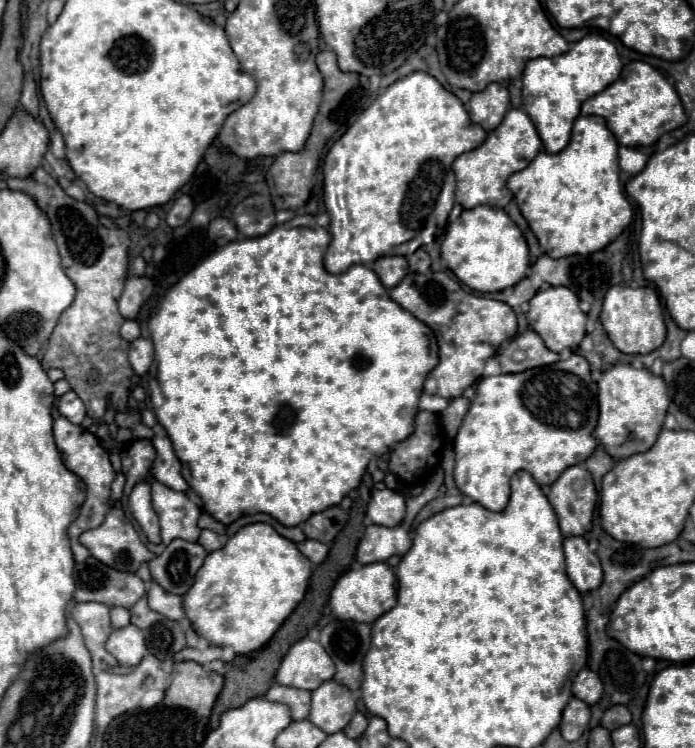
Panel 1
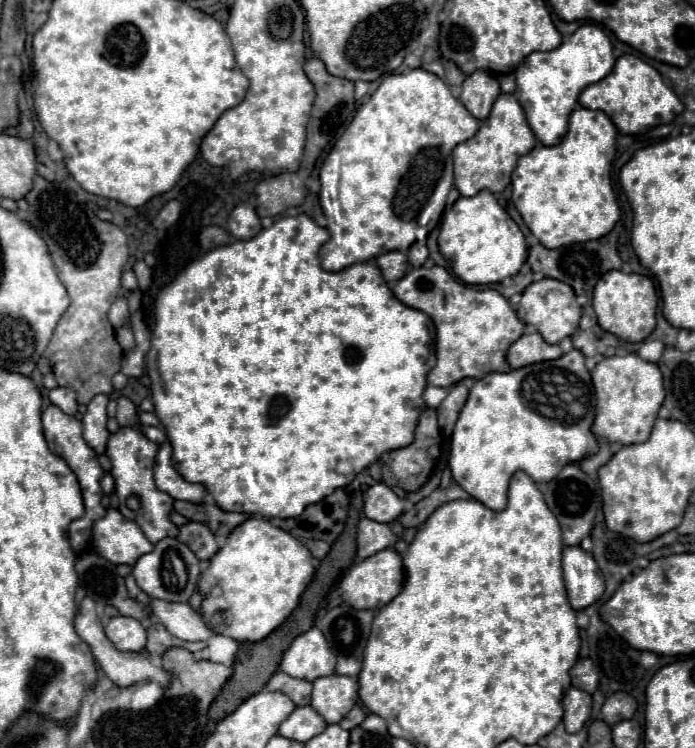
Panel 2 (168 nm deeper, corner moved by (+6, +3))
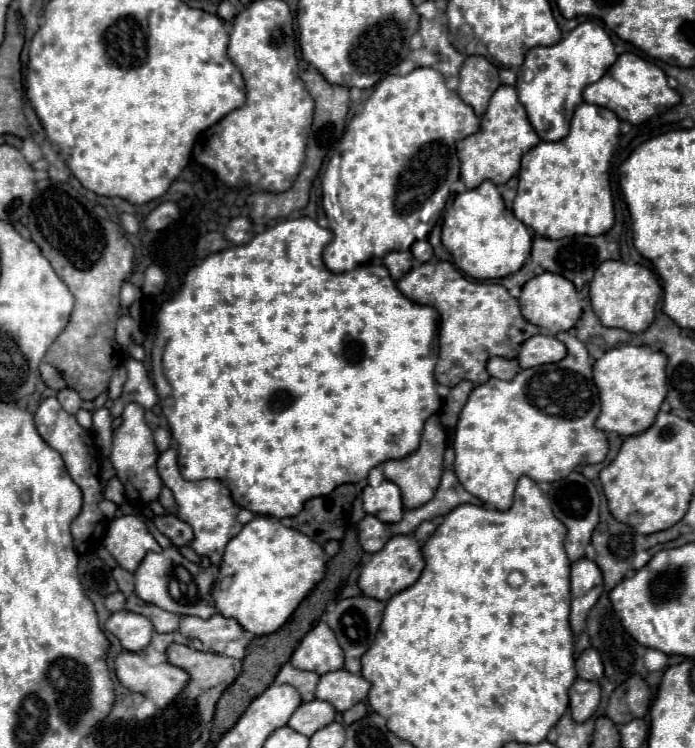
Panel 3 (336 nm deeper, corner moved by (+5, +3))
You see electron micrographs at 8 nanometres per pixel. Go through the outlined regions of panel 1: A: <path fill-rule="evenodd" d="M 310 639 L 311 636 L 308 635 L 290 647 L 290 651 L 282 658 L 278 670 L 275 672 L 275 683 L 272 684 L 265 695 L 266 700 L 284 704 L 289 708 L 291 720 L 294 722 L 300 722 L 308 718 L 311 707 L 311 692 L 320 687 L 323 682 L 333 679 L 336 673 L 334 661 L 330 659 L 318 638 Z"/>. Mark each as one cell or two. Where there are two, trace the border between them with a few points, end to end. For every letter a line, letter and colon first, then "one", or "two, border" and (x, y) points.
A: two, border (274, 683), (292, 687), (310, 692)

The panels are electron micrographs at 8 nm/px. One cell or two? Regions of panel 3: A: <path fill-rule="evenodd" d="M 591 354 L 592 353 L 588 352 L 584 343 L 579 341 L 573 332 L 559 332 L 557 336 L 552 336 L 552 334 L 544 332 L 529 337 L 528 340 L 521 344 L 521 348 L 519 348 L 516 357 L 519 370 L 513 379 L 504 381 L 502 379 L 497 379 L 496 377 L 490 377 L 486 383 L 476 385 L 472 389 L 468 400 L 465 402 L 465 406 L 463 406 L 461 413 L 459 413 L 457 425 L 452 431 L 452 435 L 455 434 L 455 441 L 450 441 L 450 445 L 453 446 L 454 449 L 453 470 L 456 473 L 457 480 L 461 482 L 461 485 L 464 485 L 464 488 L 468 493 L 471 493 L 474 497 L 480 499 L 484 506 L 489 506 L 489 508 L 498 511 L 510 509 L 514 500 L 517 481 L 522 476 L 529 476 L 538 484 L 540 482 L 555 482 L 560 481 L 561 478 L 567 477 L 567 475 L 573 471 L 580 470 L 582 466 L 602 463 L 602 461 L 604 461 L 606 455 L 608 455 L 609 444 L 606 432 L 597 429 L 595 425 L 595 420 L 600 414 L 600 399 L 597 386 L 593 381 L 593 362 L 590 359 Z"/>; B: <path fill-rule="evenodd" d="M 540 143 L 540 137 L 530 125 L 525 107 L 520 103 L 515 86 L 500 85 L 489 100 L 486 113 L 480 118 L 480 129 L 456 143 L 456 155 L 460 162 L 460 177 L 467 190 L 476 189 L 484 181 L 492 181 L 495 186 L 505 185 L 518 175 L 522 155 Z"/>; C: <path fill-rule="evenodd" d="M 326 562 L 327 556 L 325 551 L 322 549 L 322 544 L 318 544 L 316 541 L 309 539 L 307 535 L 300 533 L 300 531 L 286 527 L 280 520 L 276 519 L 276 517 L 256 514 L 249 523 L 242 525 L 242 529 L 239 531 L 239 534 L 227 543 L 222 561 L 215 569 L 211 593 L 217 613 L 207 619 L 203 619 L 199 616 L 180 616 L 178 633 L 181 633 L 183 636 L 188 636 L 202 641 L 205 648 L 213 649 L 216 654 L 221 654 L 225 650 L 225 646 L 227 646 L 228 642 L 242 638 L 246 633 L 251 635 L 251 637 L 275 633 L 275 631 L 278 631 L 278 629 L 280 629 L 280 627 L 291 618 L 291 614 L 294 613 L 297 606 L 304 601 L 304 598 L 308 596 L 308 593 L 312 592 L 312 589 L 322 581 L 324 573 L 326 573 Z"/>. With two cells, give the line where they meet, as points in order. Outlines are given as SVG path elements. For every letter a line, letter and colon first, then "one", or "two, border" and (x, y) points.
A: two, border (555, 336), (565, 345), (566, 354), (562, 358), (555, 362), (519, 369)
B: one
C: two, border (217, 612), (224, 616), (232, 617), (246, 632)

